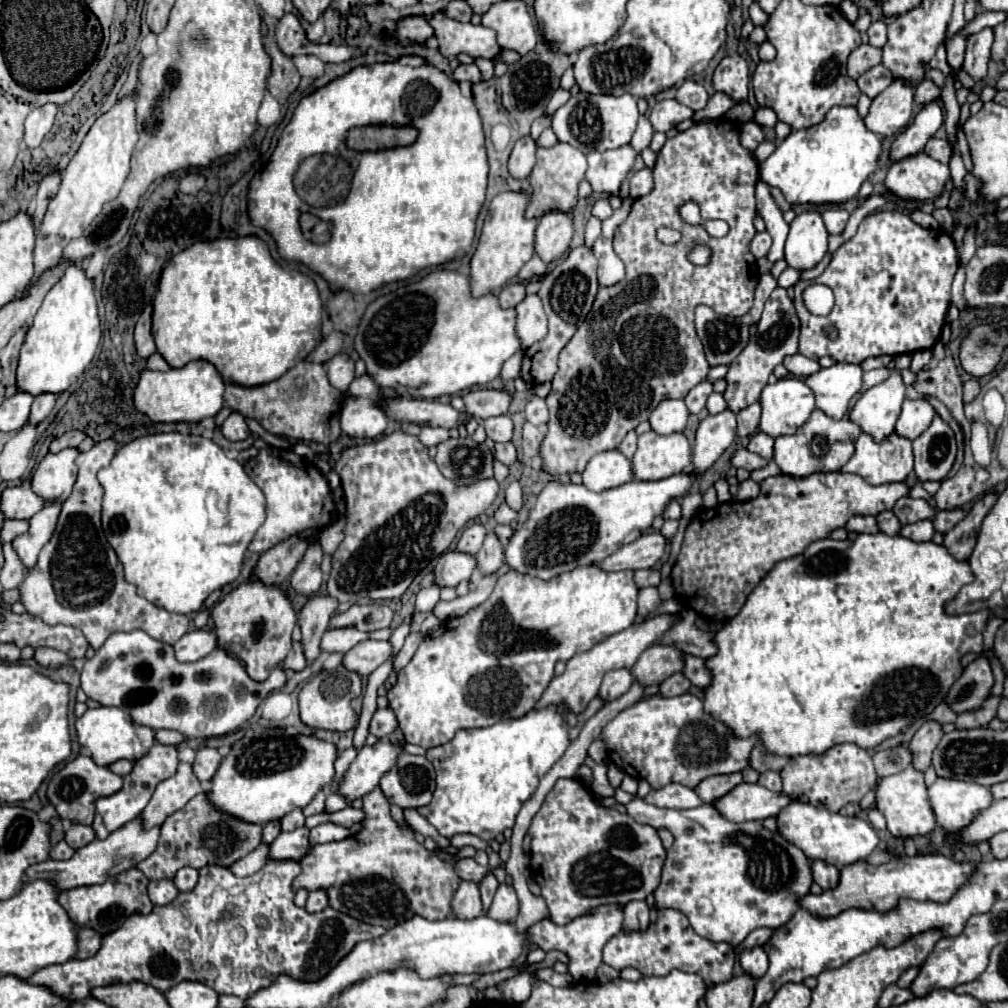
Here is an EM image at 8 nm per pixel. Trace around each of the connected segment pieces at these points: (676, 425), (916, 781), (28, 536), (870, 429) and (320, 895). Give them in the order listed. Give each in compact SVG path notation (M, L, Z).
M662 400L650 414L650 424L656 434L674 434L686 428L688 408L684 400Z
M912 764L906 770L902 770L900 774L882 778L882 782L878 786L878 794L876 794L876 808L884 814L888 830L896 838L926 836L938 826L934 810L928 800L928 788L924 782L924 774L918 772Z
M58 502L46 504L46 508L42 508L42 512L34 514L30 518L30 530L22 536L18 536L12 544L18 552L18 556L22 556L22 562L26 564L26 568L34 568L38 554L42 550L42 546L50 540L50 536L56 530L58 524L58 516L60 516L62 506Z
M895 370L888 380L862 392L848 418L860 424L860 428L866 434L874 436L874 440L884 440L894 432L904 396L906 386L902 382L900 371Z
M322 888L320 890L312 890L310 896L308 896L308 902L306 902L306 908L310 912L320 912L326 906L328 906L328 894Z

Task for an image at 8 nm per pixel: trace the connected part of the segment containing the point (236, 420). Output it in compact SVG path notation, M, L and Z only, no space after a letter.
M232 412L226 420L224 420L224 424L222 424L222 434L228 438L228 440L244 440L248 434L250 434L250 430L248 430L248 424L246 424L246 418L242 416L242 414L238 414L238 412Z

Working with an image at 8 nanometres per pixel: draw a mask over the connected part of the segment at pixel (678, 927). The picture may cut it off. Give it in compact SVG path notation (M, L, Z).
M672 908L658 910L658 920L652 922L646 930L620 930L614 938L604 946L604 962L616 970L622 968L638 968L644 976L666 976L666 972L678 968L682 972L700 974L708 986L726 982L732 978L734 968L734 948L724 942L712 942L694 932L686 916Z

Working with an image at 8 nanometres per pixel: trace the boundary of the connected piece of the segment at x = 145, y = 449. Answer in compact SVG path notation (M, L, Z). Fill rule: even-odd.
M180 432L142 436L142 438L136 438L136 440L128 442L128 444L124 444L118 450L118 454L114 456L114 460L110 462L110 466L106 466L106 468L102 468L98 472L98 480L104 486L104 500L102 500L102 528L104 528L104 536L106 536L108 544L114 548L114 552L118 554L118 560L124 566L126 580L136 584L138 594L142 598L150 600L152 604L158 604L158 606L166 608L168 612L194 614L194 612L198 612L202 608L204 600L214 590L234 582L240 576L248 544L252 542L256 530L264 522L264 504L266 504L266 500L264 500L262 490L248 478L248 474L244 472L242 464L238 464L236 460L228 458L226 452L218 444L214 444L212 440L208 440L204 436L192 436L192 434L180 434Z

